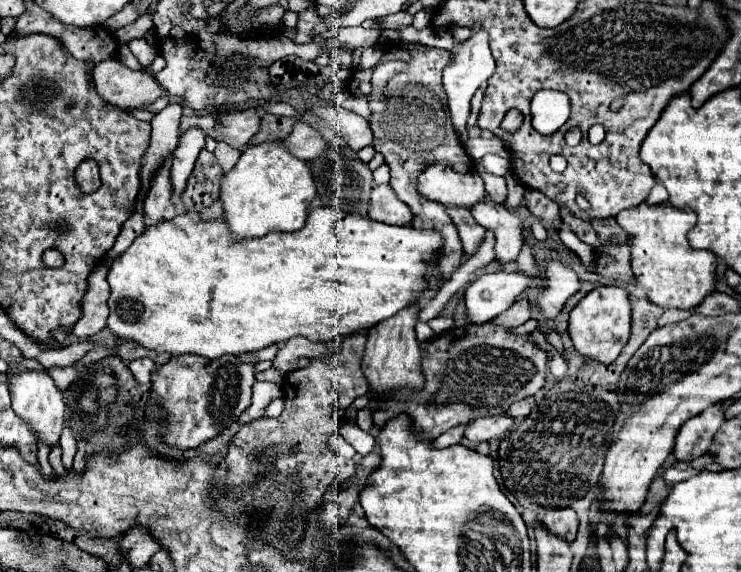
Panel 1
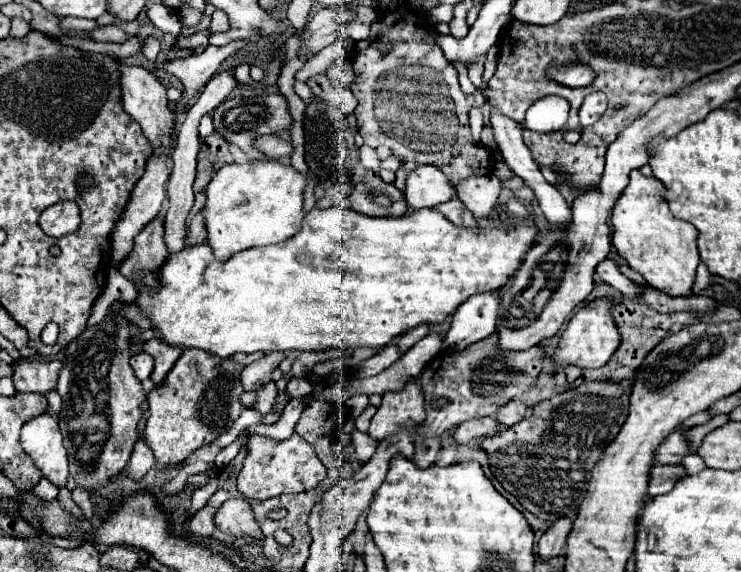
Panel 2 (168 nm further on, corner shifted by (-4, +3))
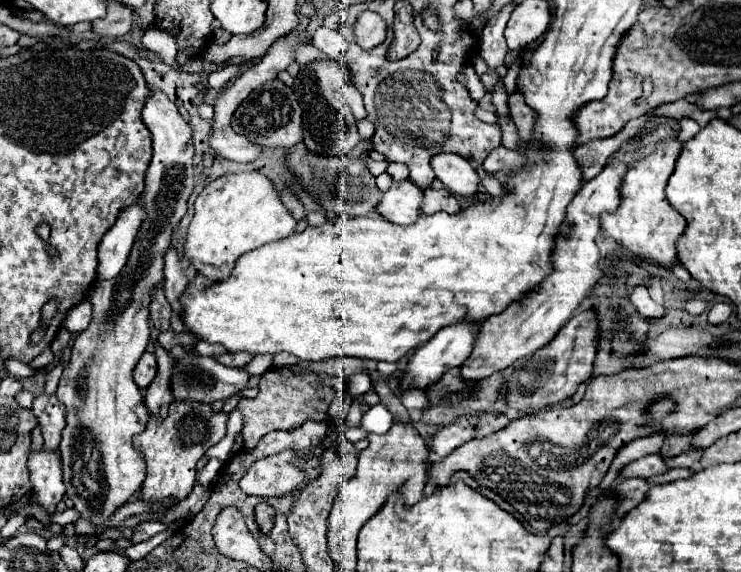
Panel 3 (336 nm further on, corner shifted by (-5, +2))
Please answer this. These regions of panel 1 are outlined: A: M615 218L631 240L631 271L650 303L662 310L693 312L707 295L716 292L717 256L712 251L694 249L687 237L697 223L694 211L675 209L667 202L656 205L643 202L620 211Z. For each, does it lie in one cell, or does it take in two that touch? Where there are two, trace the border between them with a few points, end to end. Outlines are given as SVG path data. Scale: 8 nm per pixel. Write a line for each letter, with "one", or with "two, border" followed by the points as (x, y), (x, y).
A: one

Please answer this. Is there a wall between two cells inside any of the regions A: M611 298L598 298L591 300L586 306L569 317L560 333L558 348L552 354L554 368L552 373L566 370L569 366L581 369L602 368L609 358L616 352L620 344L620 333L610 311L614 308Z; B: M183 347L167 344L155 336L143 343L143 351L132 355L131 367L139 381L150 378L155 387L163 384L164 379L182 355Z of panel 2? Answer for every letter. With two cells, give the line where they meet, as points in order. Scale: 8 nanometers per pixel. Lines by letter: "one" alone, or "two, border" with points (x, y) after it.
A: one
B: two, border (143, 351), (151, 357), (154, 363), (149, 375), (150, 377)

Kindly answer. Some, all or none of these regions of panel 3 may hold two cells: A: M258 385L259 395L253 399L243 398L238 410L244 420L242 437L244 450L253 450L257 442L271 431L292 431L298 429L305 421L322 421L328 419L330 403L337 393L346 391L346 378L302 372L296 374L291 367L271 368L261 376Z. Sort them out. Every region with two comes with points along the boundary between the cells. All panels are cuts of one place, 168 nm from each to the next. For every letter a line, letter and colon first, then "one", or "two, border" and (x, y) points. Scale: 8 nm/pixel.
A: one

